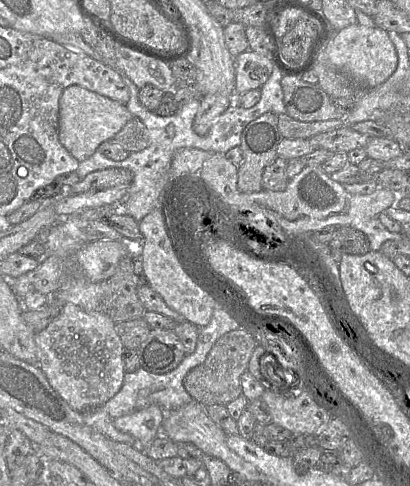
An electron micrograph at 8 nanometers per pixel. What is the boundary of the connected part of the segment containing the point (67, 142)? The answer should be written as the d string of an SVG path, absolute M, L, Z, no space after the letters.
M81 86L65 88L59 99L59 141L79 162L90 157L100 144L109 141L133 117L121 104Z

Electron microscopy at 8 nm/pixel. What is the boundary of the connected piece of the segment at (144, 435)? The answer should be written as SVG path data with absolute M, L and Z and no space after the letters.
M152 404L113 419L113 424L119 431L133 436L140 448L146 449L161 434L166 414L160 406Z

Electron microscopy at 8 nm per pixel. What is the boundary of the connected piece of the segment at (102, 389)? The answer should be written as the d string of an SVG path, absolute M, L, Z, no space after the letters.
M72 303L59 304L61 311L45 329L36 333L38 366L54 390L75 410L90 411L102 407L121 388L125 369L124 345L116 330L116 323L103 311L85 311Z

